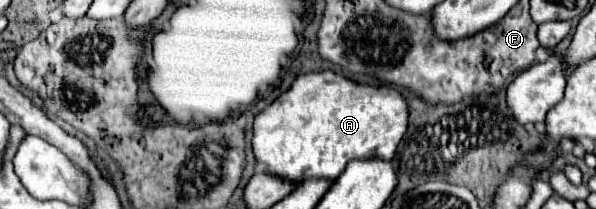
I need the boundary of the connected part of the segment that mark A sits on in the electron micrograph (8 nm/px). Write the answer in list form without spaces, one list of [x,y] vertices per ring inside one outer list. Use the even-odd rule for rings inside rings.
[[[313,71],[299,75],[289,91],[275,99],[265,111],[255,117],[255,135],[253,135],[253,153],[259,163],[265,161],[267,171],[301,183],[309,177],[337,179],[345,165],[353,159],[393,159],[397,145],[401,143],[409,125],[409,109],[403,93],[393,87],[373,87],[355,83],[335,71]]]

